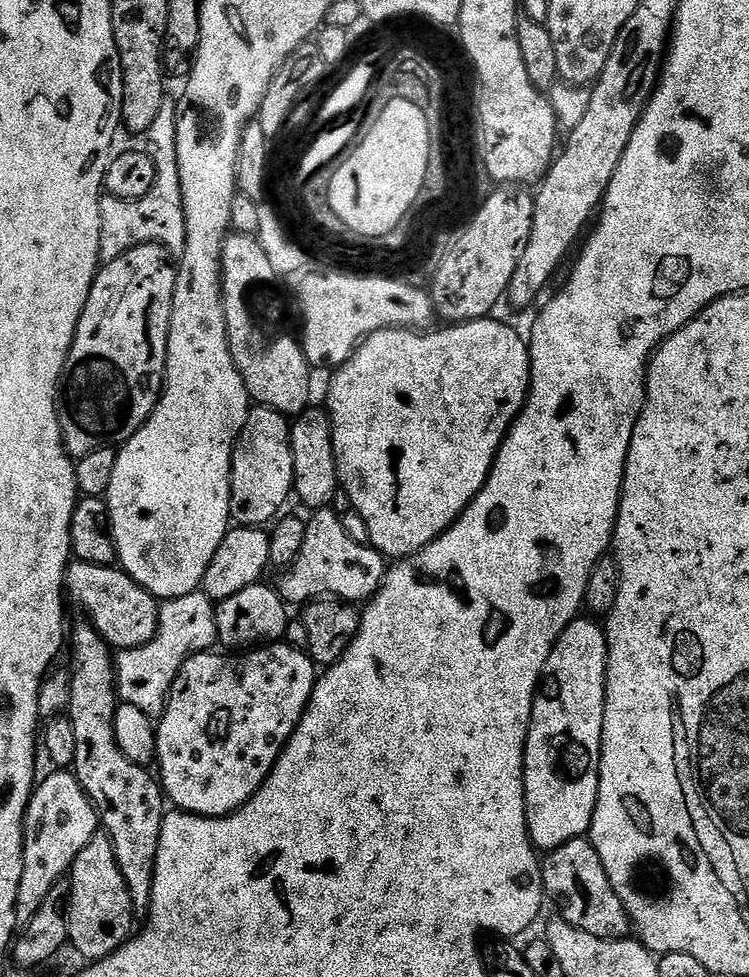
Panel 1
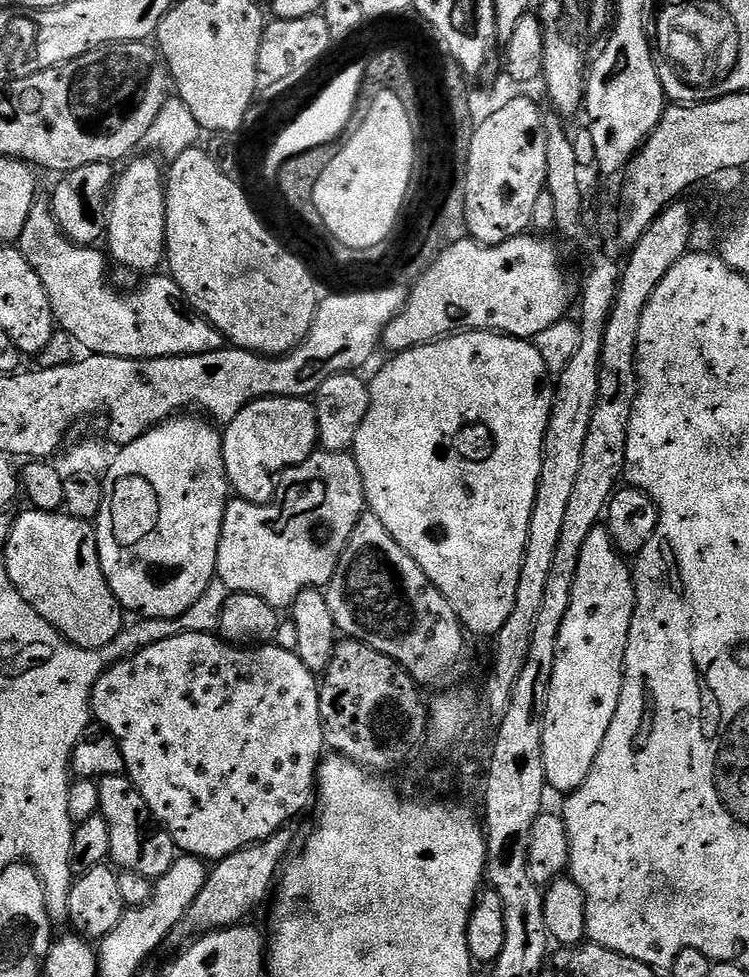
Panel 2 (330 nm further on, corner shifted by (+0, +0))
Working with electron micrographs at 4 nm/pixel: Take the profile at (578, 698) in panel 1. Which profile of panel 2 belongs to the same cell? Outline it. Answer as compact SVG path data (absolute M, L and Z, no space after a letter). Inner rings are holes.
M597 526L582 542L582 554L578 558L578 570L574 574L574 590L570 594L570 610L566 610L566 619L562 621L562 630L558 630L558 658L554 658L554 678L550 678L550 698L546 702L544 729L542 730L542 766L546 766L547 787L561 794L578 790L582 782L586 782L586 774L590 774L590 766L594 766L594 758L598 758L598 750L602 746L602 738L606 738L606 730L610 730L610 722L614 722L614 714L618 710L618 698L622 694L624 681L624 655L630 634L630 622L636 605L636 582L629 561L621 556L612 542L607 527Z

